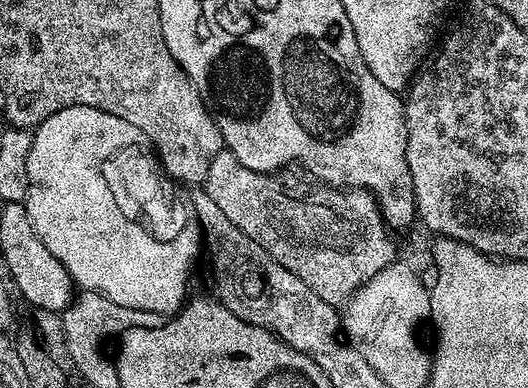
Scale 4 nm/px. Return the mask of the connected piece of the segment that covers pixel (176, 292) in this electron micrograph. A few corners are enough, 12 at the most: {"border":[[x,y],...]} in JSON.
{"border":[[67,106],[33,132],[31,230],[74,285],[176,314],[200,235],[117,236],[95,184],[139,126]]}

